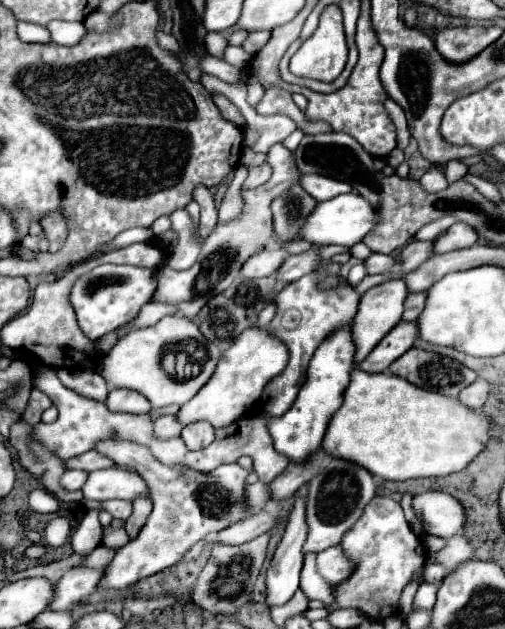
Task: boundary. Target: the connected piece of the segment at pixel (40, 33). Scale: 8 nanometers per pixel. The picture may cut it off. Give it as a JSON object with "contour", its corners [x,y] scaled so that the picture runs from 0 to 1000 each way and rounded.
{"contour":[[[36,35],[36,57],[40,64],[51,67],[79,67],[79,70],[99,67],[99,51],[87,41],[59,38],[59,35]]]}

